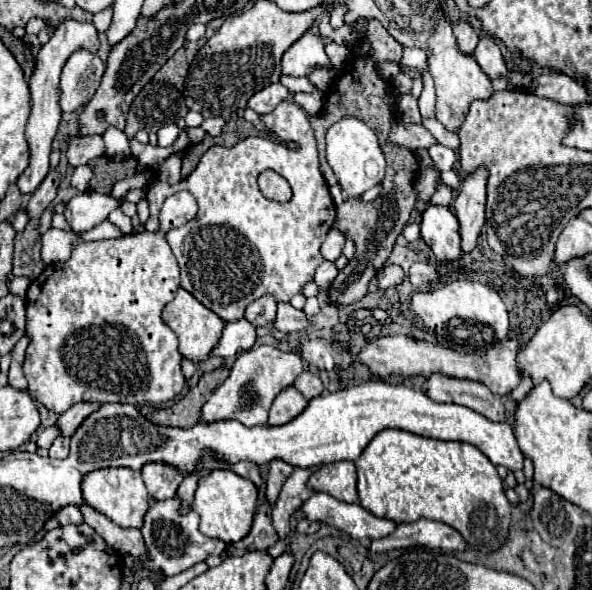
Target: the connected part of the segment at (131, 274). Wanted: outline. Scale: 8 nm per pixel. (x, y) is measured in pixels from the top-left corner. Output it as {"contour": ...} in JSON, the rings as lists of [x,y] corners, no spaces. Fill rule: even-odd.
{"contour":[[[179,192],[169,196],[163,202],[163,208],[159,212],[159,230],[157,232],[133,232],[133,234],[125,234],[121,238],[115,240],[99,240],[99,242],[85,242],[85,244],[77,244],[73,250],[73,256],[67,262],[59,262],[59,264],[49,264],[29,286],[27,290],[27,330],[25,334],[29,336],[29,346],[25,350],[25,360],[23,360],[23,374],[27,378],[27,392],[31,394],[31,398],[35,398],[39,404],[43,404],[49,412],[65,412],[69,406],[77,404],[77,402],[129,402],[129,404],[145,404],[145,402],[153,402],[153,404],[163,404],[173,400],[183,384],[185,378],[181,374],[181,354],[177,350],[179,342],[175,332],[163,324],[161,320],[161,310],[165,308],[167,302],[171,302],[177,294],[179,288],[179,264],[177,258],[173,256],[165,234],[171,228],[179,228],[183,224],[187,224],[189,220],[193,220],[197,214],[197,202],[189,192]]]}

